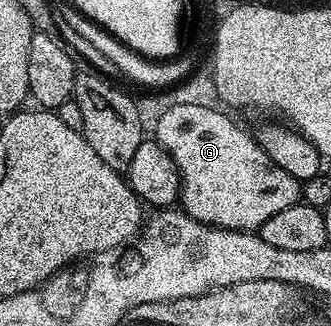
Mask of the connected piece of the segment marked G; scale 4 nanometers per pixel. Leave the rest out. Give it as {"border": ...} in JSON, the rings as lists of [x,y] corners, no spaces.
{"border":[[[177,102],[158,116],[155,141],[169,153],[181,177],[180,209],[208,226],[257,232],[264,222],[271,220],[271,216],[302,201],[301,183],[283,172],[283,168],[279,168],[279,164],[267,156],[260,141],[254,135],[252,138],[239,123],[232,122],[224,109],[221,110],[204,106],[201,102]]]}

